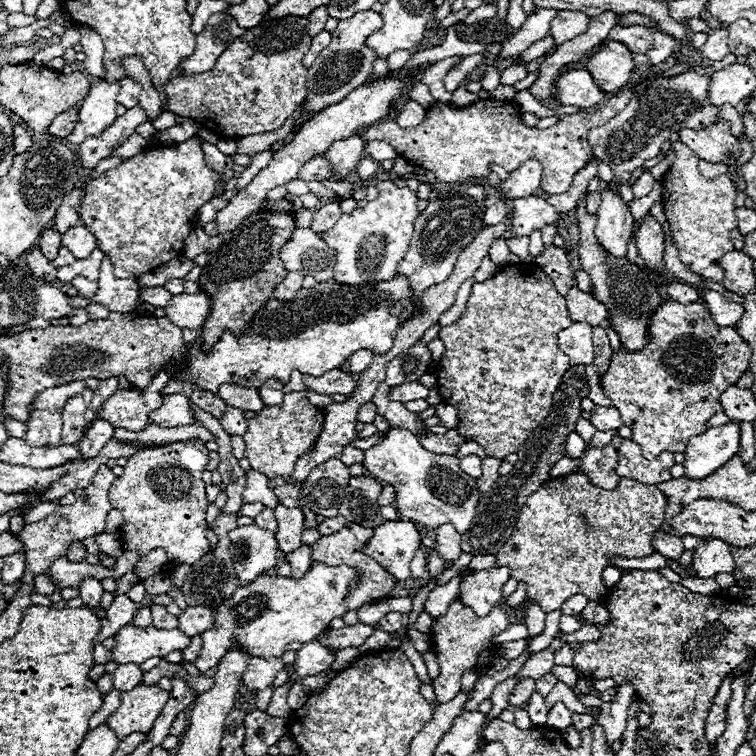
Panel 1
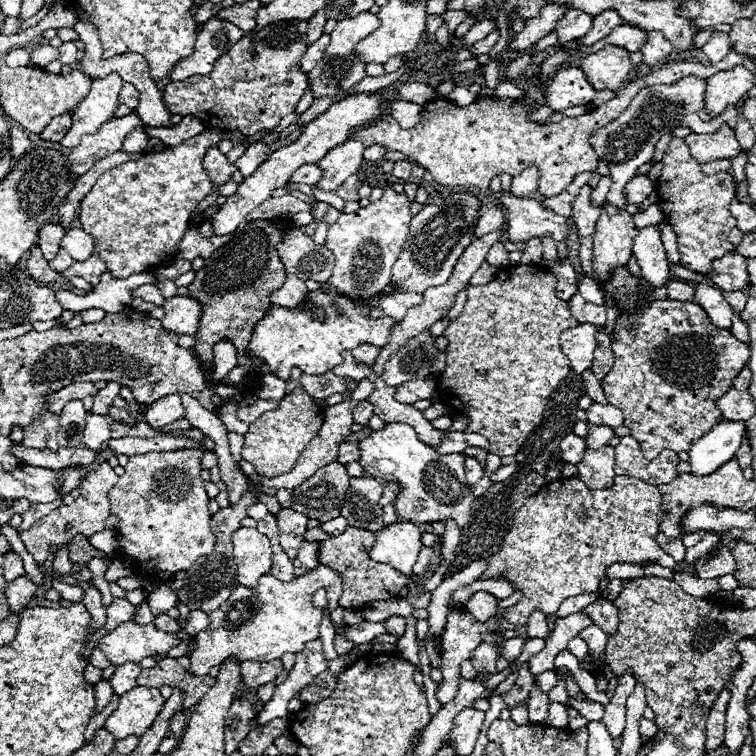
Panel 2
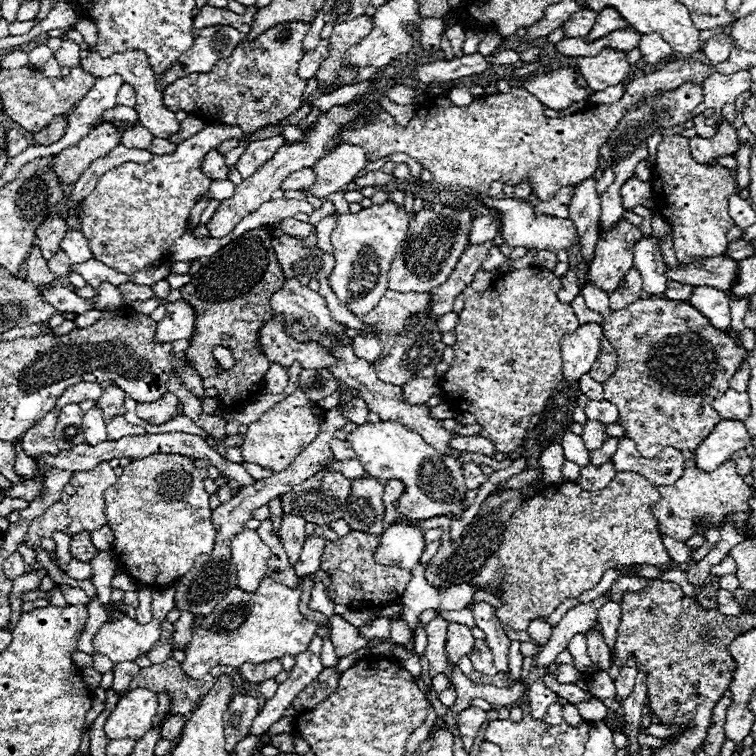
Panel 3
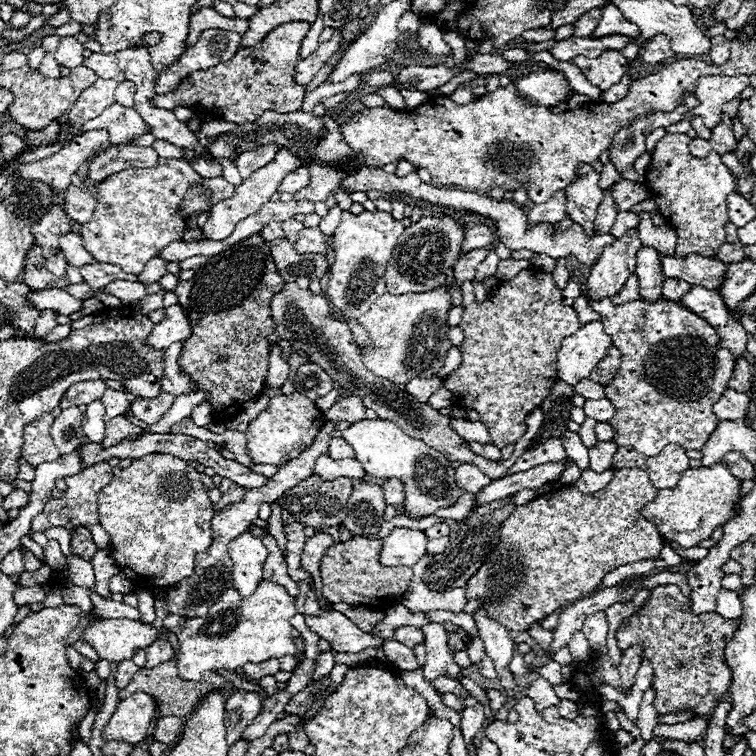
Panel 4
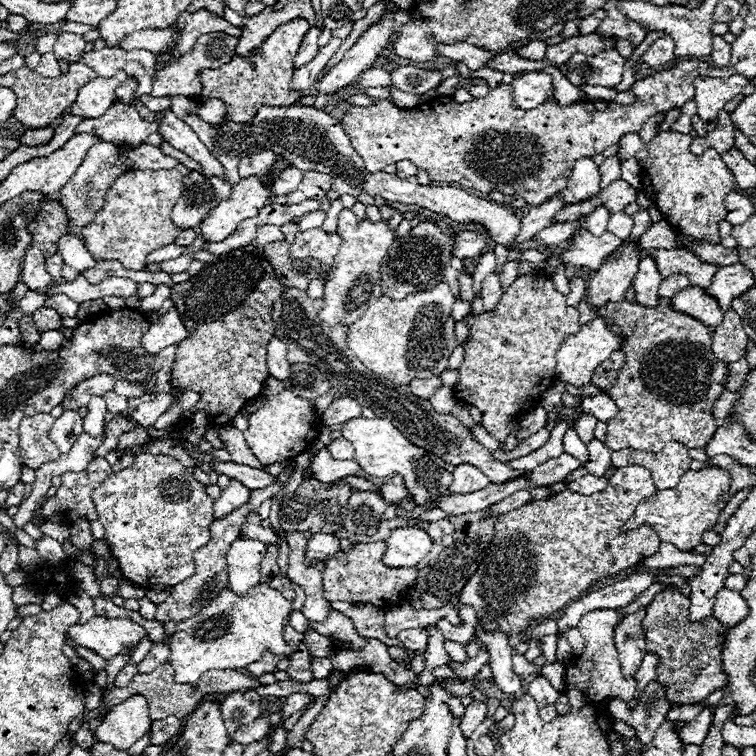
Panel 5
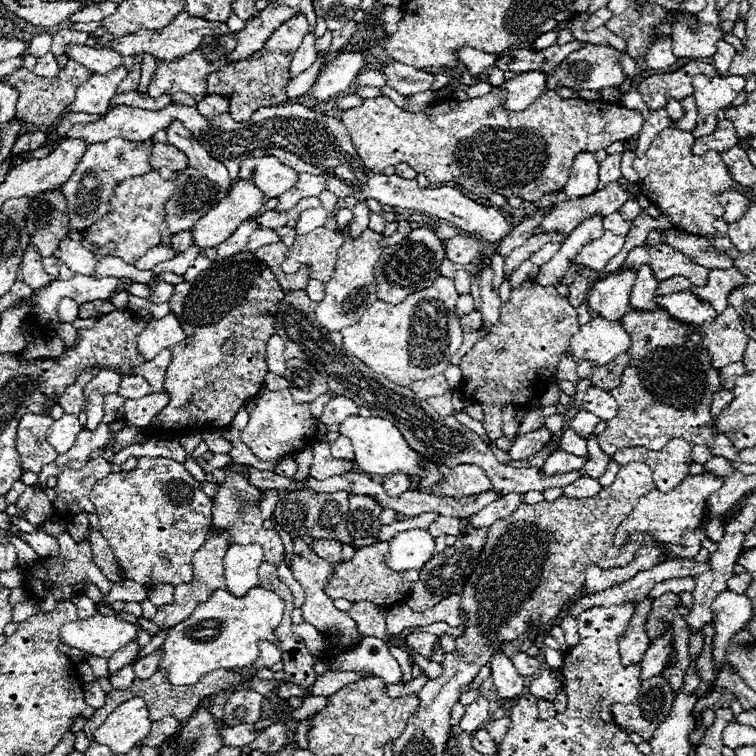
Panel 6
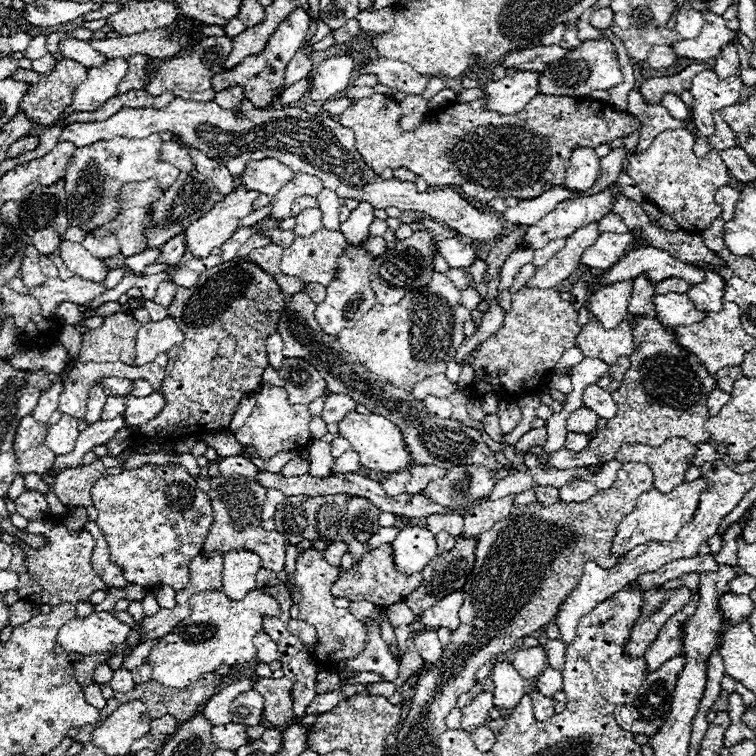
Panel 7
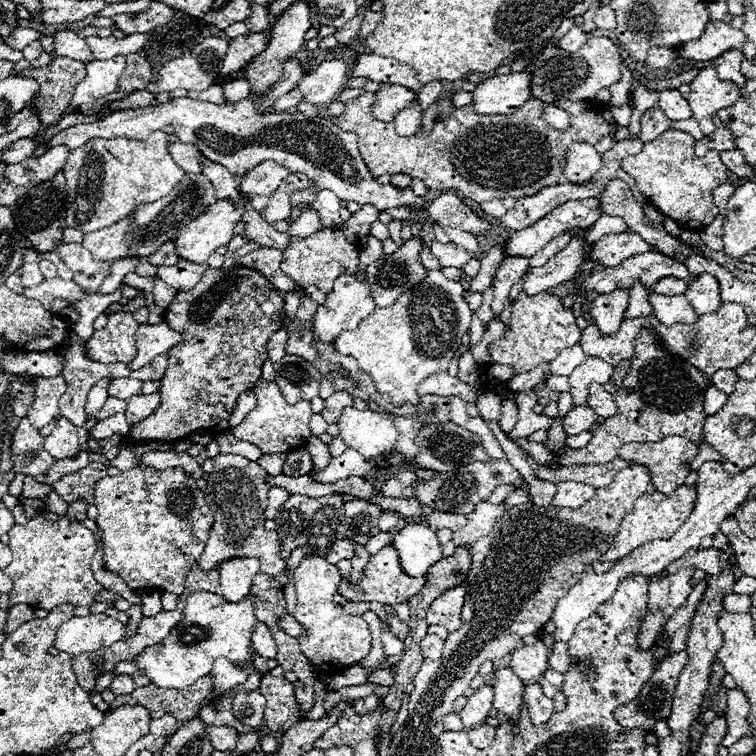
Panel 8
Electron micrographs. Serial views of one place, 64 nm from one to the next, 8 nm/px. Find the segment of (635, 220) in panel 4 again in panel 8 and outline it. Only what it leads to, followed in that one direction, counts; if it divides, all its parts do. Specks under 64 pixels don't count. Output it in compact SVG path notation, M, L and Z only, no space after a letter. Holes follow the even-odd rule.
M602 214L592 226L588 228L582 228L582 230L572 230L572 235L581 235L590 244L598 242L604 234L618 234L628 230L626 222L620 218L620 216L608 216L608 214Z

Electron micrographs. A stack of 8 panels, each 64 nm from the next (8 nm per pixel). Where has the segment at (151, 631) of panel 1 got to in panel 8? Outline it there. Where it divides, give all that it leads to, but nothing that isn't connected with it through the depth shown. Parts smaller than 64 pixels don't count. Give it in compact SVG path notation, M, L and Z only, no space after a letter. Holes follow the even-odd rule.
M106 614L74 616L72 620L60 624L54 640L54 648L66 654L96 652L108 648L126 636L126 626L116 618Z

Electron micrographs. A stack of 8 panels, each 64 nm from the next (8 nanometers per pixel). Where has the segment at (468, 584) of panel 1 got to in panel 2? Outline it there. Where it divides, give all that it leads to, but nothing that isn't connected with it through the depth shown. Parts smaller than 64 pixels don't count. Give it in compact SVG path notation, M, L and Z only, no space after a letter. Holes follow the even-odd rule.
M476 592L470 602L464 606L468 612L472 612L472 616L478 620L478 622L486 622L488 618L496 616L498 608L496 608L496 598L488 592Z

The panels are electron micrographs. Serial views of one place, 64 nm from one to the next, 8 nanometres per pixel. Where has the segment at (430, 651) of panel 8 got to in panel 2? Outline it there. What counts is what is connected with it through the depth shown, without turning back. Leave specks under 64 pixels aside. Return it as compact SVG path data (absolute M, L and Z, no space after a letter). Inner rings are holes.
M392 616L386 620L386 630L388 634L396 636L396 638L402 638L402 634L406 632L406 618L402 616Z

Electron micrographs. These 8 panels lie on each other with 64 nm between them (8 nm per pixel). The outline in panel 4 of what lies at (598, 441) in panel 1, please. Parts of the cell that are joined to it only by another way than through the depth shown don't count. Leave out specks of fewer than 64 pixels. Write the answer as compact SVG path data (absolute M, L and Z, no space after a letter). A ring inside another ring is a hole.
M586 418L582 424L580 424L580 438L582 438L582 442L584 442L584 446L586 448L592 448L596 442L598 442L598 438L596 438L596 432L594 432L594 426L596 426L596 422L594 420L590 420L590 418Z

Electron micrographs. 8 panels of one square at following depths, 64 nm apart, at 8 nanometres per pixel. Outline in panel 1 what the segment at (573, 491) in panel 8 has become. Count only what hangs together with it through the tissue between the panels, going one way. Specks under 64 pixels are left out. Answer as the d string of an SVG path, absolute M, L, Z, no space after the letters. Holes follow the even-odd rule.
M612 444L604 446L604 448L588 446L580 458L578 470L588 476L592 486L612 490L620 478L616 474L616 462L618 462L618 454L616 454L616 448Z

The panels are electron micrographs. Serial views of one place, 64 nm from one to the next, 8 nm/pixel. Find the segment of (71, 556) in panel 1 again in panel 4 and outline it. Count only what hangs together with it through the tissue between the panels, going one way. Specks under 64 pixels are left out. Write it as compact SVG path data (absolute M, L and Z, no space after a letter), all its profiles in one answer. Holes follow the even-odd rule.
M86 526L72 530L72 554L76 554L82 560L90 560L96 552L98 552L98 548Z

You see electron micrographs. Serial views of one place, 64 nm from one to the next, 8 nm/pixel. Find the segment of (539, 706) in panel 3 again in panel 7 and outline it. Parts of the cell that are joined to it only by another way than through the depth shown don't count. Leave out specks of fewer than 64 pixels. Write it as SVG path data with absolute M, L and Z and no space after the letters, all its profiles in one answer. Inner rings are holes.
M546 668L536 680L536 688L546 698L554 698L554 694L562 690L562 672L554 670L554 668Z

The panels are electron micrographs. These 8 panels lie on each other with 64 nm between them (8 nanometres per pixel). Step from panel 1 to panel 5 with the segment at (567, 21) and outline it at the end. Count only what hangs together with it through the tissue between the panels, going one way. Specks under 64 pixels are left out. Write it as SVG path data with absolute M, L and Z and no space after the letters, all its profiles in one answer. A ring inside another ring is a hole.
M596 10L596 12L590 14L588 18L582 18L582 22L580 22L580 32L582 32L582 34L594 34L604 18L606 18L606 12L604 12L604 10Z

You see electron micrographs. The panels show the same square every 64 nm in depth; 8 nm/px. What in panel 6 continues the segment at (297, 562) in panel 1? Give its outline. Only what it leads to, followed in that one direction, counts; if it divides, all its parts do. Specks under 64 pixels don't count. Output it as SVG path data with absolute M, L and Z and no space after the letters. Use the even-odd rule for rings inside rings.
M314 540L310 544L310 548L330 564L340 562L340 558L342 558L342 544L338 540Z

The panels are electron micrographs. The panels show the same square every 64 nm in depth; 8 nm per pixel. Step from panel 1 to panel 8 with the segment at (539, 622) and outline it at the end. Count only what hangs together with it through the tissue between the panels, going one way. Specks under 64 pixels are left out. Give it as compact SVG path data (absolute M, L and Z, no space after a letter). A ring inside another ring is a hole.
M554 642L550 652L550 668L566 674L572 664L574 664L574 658L568 654L568 646L564 642Z

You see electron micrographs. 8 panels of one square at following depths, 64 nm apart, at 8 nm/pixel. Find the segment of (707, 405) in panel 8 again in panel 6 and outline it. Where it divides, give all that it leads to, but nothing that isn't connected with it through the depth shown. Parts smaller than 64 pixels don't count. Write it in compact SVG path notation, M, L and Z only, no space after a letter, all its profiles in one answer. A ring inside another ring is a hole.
M718 390L716 394L714 394L714 398L712 398L712 410L710 410L710 414L712 414L712 418L716 418L730 402L734 400L734 394L732 392L726 392L726 390Z

